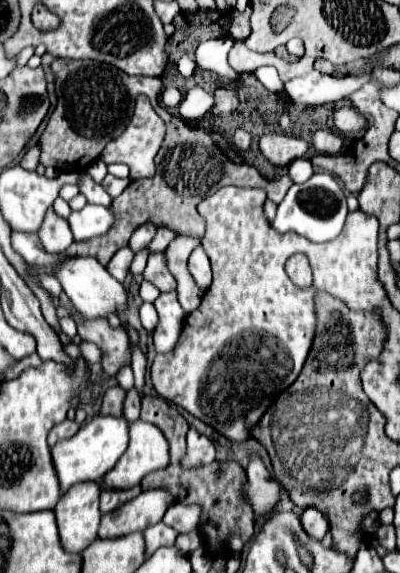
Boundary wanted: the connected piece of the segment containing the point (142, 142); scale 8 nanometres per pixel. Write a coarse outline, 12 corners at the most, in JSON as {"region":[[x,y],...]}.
{"region":[[138,96],[128,128],[106,144],[102,160],[130,168],[130,178],[154,174],[164,120]]}

